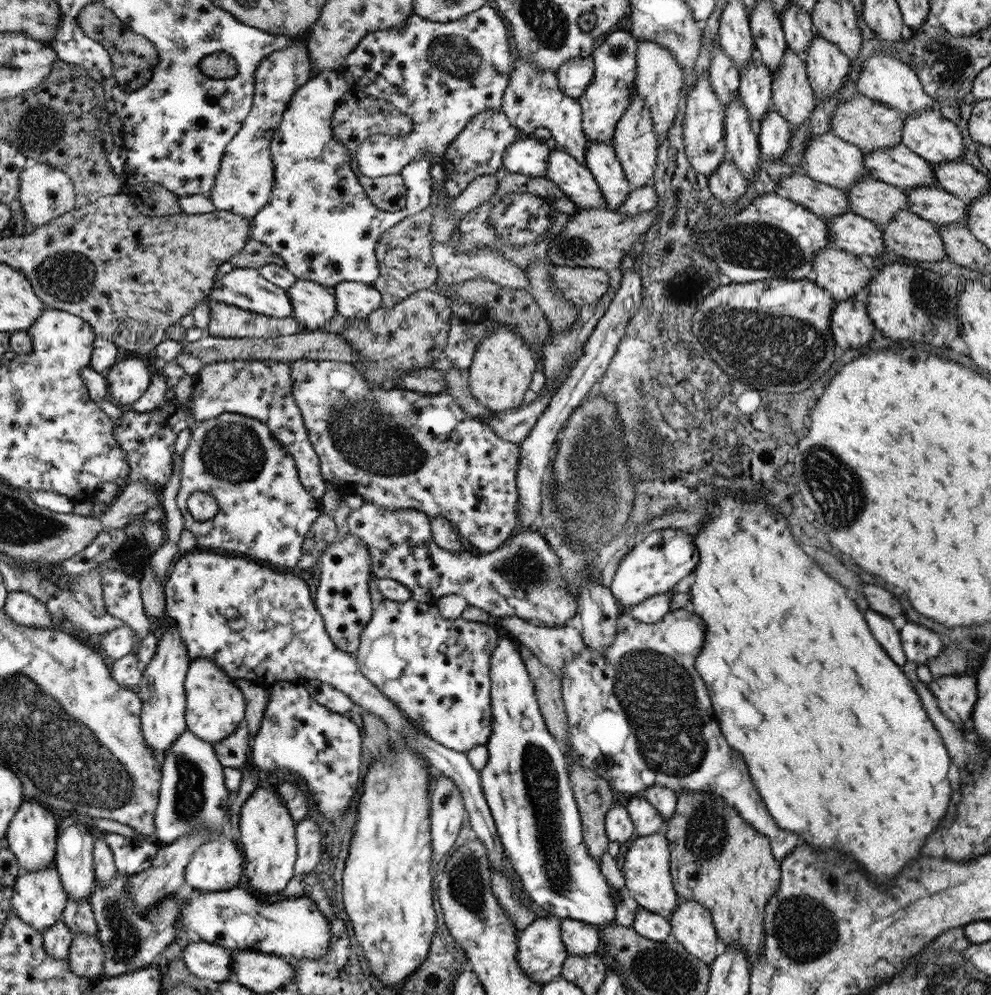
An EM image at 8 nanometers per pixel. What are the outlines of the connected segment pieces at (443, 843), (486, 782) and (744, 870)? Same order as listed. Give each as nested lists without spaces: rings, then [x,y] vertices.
[[[441,773],[436,780],[436,788],[430,798],[430,804],[430,834],[432,834],[432,848],[434,850],[432,858],[433,864],[436,866],[454,848],[454,842],[458,838],[458,832],[462,828],[463,818],[464,815],[467,816],[467,811],[460,788],[454,784],[454,780],[446,778]]]
[[[504,636],[490,659],[492,734],[488,739],[488,762],[480,771],[486,802],[505,848],[506,856],[520,875],[524,890],[552,917],[580,920],[599,926],[615,921],[616,910],[610,886],[601,868],[588,854],[580,812],[572,792],[567,760],[560,743],[546,728],[535,694],[535,686],[520,656],[518,646]]]
[[[682,790],[677,795],[676,812],[663,831],[671,846],[670,872],[674,889],[686,901],[695,901],[710,912],[720,945],[740,948],[746,954],[745,960],[751,968],[764,950],[765,911],[780,884],[780,862],[772,854],[768,836],[752,828],[734,808],[720,799],[720,796],[688,790]]]

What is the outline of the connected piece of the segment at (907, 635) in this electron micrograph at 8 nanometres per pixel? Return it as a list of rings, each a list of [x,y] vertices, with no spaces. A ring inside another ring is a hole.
[[[900,621],[899,635],[907,660],[916,664],[931,664],[936,656],[946,648],[947,641],[931,628],[922,628],[916,624]]]

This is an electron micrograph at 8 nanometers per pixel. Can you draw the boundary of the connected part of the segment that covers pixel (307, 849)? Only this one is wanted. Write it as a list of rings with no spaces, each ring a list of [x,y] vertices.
[[[312,816],[304,818],[298,824],[296,836],[299,840],[299,858],[295,860],[295,874],[308,874],[320,860],[321,826]]]

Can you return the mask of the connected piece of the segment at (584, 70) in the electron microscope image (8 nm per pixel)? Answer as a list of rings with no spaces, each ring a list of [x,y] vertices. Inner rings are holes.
[[[578,56],[564,61],[556,74],[559,88],[566,96],[578,98],[586,91],[595,76],[595,64],[591,56]]]

